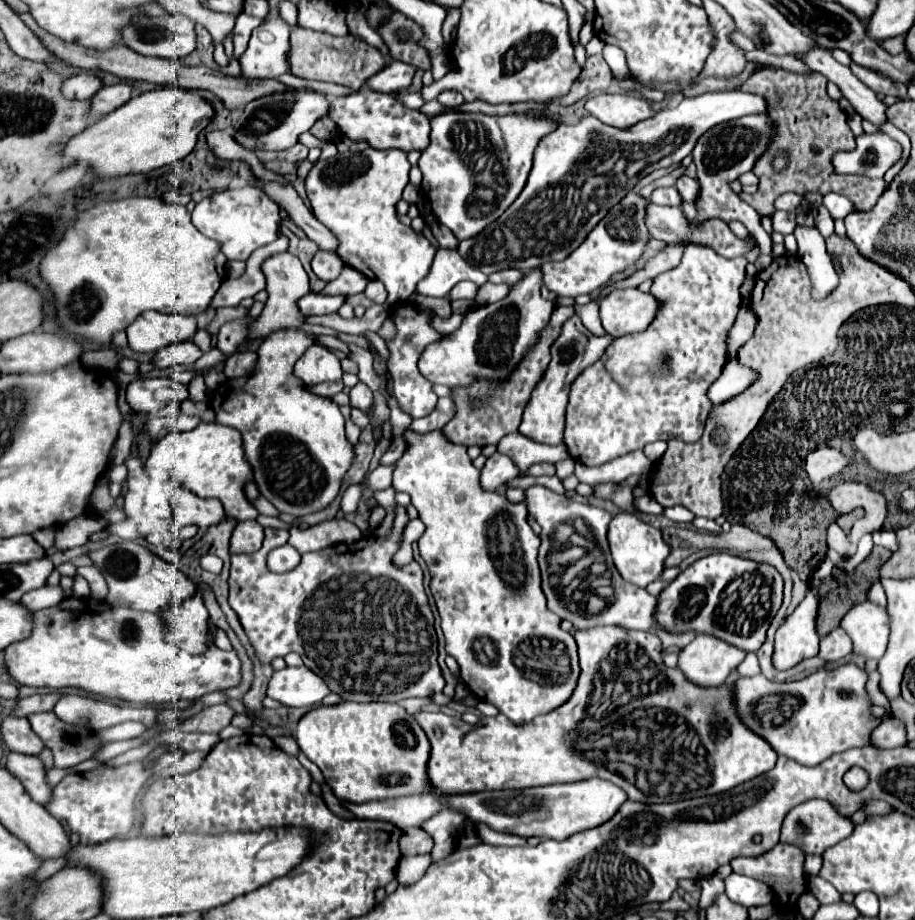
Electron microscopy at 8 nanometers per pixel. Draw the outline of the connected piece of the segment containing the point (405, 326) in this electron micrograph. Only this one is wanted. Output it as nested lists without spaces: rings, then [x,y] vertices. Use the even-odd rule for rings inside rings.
[[[413,306],[413,316],[395,316],[395,310],[391,312],[391,318],[395,322],[397,334],[391,340],[385,340],[387,350],[389,350],[389,360],[387,360],[387,368],[393,380],[393,394],[399,402],[399,408],[403,412],[407,412],[411,418],[423,418],[427,414],[433,412],[433,406],[437,404],[437,396],[433,394],[433,384],[421,376],[417,362],[423,354],[423,350],[433,344],[439,342],[439,338],[445,338],[445,334],[437,332],[431,326],[431,318],[433,318],[433,310],[427,306]]]

